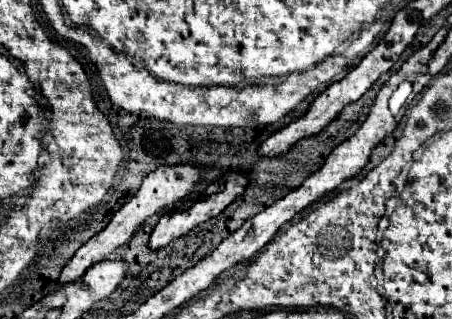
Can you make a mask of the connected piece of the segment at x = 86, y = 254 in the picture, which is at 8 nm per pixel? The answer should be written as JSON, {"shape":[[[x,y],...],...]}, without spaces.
{"shape":[[[178,164],[178,166],[160,166],[156,168],[154,172],[150,172],[140,190],[132,196],[132,200],[128,204],[124,204],[116,214],[114,218],[110,220],[110,224],[100,232],[96,234],[92,240],[88,240],[84,246],[78,248],[78,252],[74,254],[74,258],[62,268],[62,274],[60,274],[60,284],[68,284],[70,280],[76,280],[78,276],[82,276],[82,272],[86,272],[86,268],[98,260],[104,260],[104,256],[110,256],[116,248],[120,248],[122,244],[126,244],[134,232],[140,228],[140,224],[144,220],[148,220],[152,214],[156,214],[158,210],[170,206],[170,204],[178,204],[182,202],[190,192],[192,188],[196,186],[196,182],[200,180],[200,174],[202,170],[198,170],[196,166],[192,164]]]}

